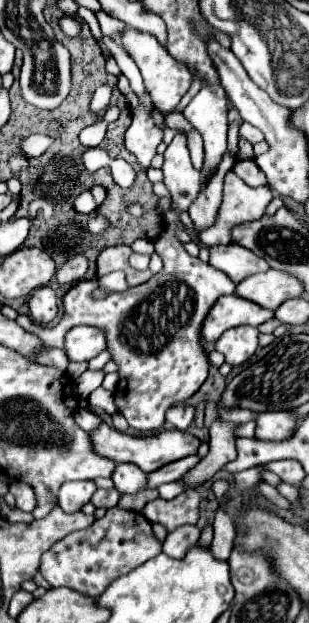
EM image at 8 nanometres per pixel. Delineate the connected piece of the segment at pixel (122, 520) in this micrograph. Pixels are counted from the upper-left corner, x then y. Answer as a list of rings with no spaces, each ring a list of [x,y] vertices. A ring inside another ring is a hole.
[[[111,508],[103,518],[95,520],[89,528],[77,530],[55,542],[43,556],[39,572],[53,586],[65,586],[77,590],[83,596],[97,598],[119,576],[135,570],[143,562],[155,558],[161,552],[161,544],[151,530],[151,522],[141,512],[123,508]]]

